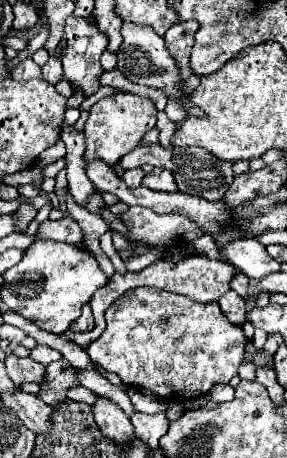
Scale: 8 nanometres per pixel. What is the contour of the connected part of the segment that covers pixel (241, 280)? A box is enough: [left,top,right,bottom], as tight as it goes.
[231,267,250,297]

